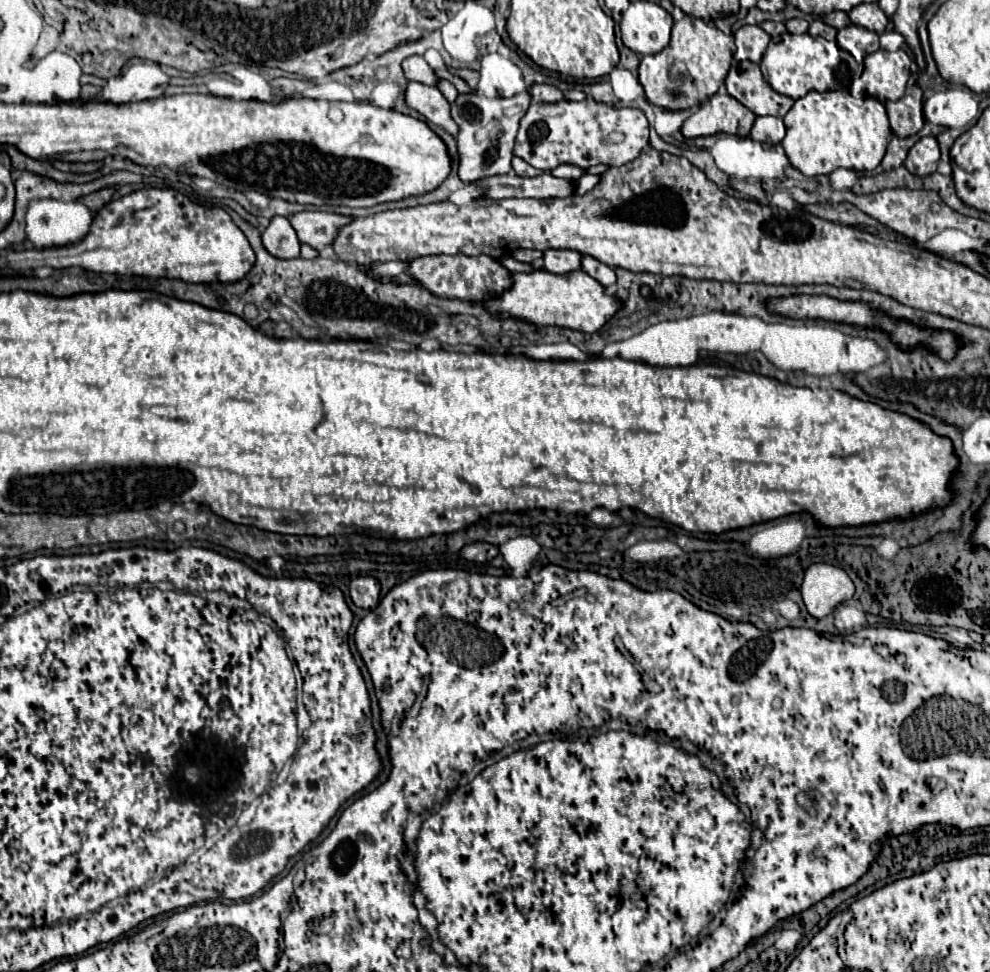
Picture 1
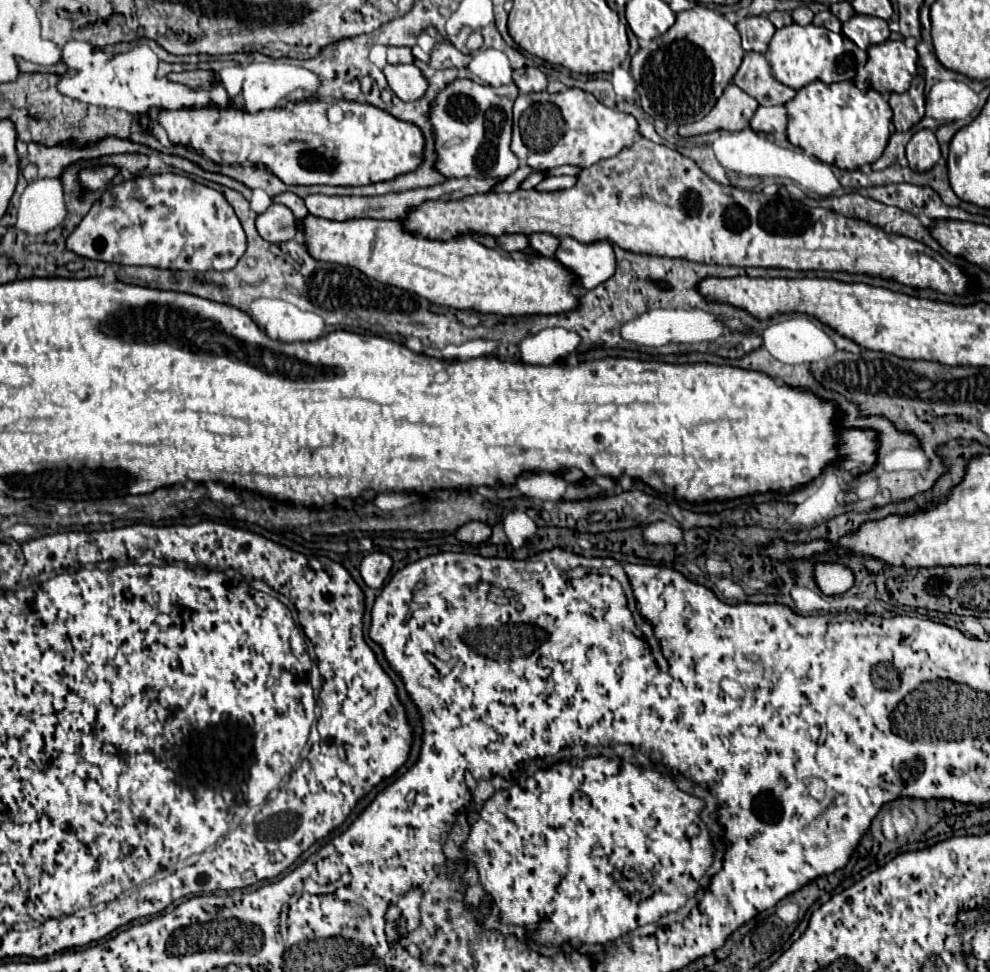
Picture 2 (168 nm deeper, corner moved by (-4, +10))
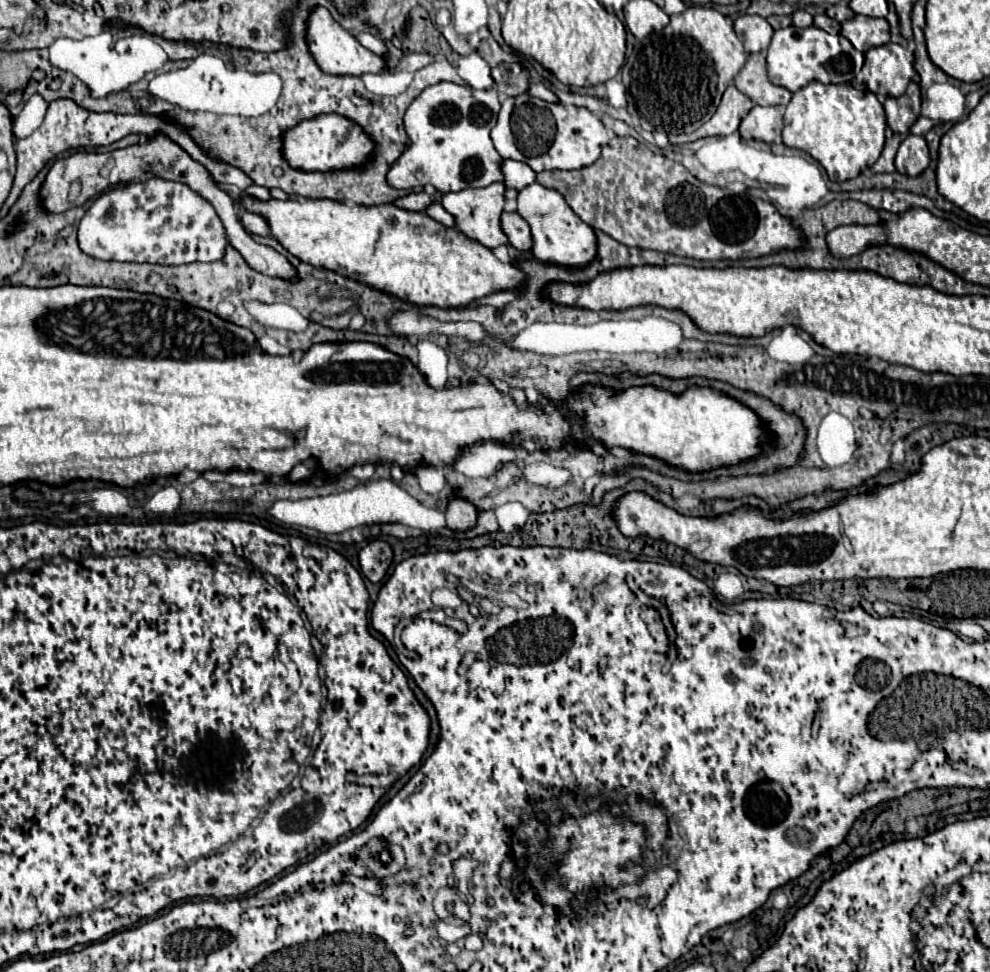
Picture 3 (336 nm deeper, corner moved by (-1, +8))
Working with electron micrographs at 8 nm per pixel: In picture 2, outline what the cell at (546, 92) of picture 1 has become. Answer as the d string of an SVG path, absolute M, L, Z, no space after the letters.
M525 67L519 75L519 69L513 71L513 81L521 93L533 93L533 91L545 91L547 79L537 67Z

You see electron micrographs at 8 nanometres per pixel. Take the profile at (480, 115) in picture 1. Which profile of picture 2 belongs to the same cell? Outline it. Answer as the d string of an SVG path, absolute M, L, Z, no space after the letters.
M455 79L437 93L431 103L429 123L435 131L437 171L447 179L459 177L509 177L517 171L519 159L509 149L511 145L511 107L519 89L509 83L501 87L479 85L471 79Z

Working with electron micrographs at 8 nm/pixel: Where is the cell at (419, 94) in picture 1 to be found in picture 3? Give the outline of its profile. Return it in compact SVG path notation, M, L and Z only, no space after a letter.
M316 7L316 11L308 19L308 45L310 45L310 53L314 53L314 59L318 61L320 69L330 75L364 75L364 73L384 73L384 71L392 69L392 65L388 61L370 53L366 47L362 47L356 41L354 35L344 31L324 7Z

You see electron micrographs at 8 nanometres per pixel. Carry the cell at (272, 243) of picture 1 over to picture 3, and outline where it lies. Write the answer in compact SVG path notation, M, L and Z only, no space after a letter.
M242 211L242 225L248 233L256 233L256 235L262 235L262 237L268 237L270 235L270 225L268 225L268 219L258 215L258 213L252 213L252 211Z

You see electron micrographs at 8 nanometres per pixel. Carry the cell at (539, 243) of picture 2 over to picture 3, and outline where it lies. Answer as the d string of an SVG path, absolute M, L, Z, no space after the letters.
M502 213L502 229L508 235L510 243L520 251L530 251L534 241L530 233L530 225L518 213Z

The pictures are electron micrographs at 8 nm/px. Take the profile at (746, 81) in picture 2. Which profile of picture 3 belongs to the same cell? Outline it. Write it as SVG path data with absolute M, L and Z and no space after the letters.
M750 53L744 67L734 79L734 85L752 99L756 105L786 105L792 93L784 87L770 83L766 75L766 53Z

